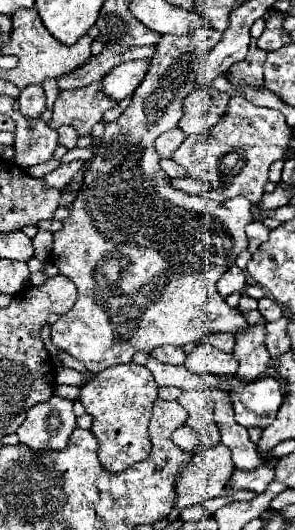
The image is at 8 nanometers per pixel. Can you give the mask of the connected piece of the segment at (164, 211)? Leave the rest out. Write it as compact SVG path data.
M199 28L195 30L195 34L189 36L175 36L175 34L165 34L161 38L161 42L157 44L157 50L153 54L153 58L149 60L149 70L141 82L141 86L137 86L137 90L131 96L131 104L129 108L111 124L105 126L105 134L103 134L103 142L101 146L95 150L95 158L91 160L89 168L85 170L85 186L81 188L81 192L77 194L71 212L67 216L67 220L63 222L63 228L59 232L53 234L53 254L49 256L51 262L59 268L59 274L67 276L69 280L73 280L73 284L77 286L77 302L73 304L73 308L69 312L65 312L53 326L51 326L51 340L57 348L65 350L67 354L71 354L73 358L77 358L89 372L103 372L109 366L115 364L125 364L131 362L133 354L143 350L143 352L151 352L157 346L163 344L173 344L173 346L185 346L185 344L197 344L203 342L203 338L211 332L231 332L231 334L239 334L241 330L247 330L249 324L243 318L243 314L235 308L231 308L217 292L217 280L235 264L237 256L247 250L247 236L245 236L245 226L251 222L251 202L247 198L229 198L223 202L215 202L215 200L207 200L203 196L191 196L187 192L175 190L169 184L169 176L159 168L159 154L155 152L155 140L159 134L171 130L177 126L177 122L183 116L183 100L187 94L193 92L195 84L197 84L197 70L201 70L201 62L205 62L205 54L209 54L209 50L213 50L213 46L221 40L221 32L209 28Z

